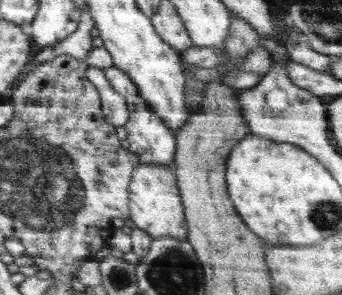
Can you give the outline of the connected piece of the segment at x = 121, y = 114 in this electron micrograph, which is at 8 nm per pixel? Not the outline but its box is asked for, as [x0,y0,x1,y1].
[88,67,129,126]

